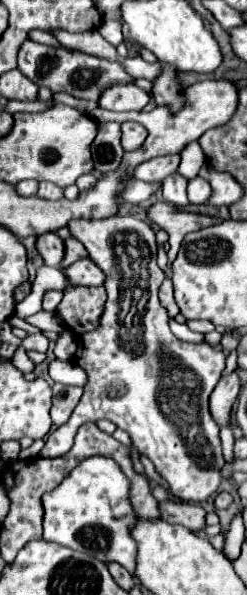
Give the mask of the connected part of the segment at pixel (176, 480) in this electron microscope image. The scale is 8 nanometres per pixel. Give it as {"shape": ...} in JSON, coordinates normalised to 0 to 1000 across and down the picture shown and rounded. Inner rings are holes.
{"shape":[[[449,363],[425,370],[296,370],[279,376],[296,400],[312,400],[360,424],[360,434],[425,457],[425,487],[433,508],[425,521],[401,534],[401,548],[368,558],[344,558],[312,568],[312,612],[352,625],[344,659],[304,682],[271,713],[239,716],[182,743],[174,756],[158,760],[166,770],[231,770],[296,750],[296,736],[328,713],[393,709],[409,703],[449,706],[474,719],[506,723],[538,743],[538,750],[587,763],[619,780],[628,790],[684,810],[700,830],[757,844],[822,844],[879,827],[895,810],[887,787],[903,783],[911,770],[895,763],[887,743],[887,716],[846,692],[846,666],[870,645],[911,622],[911,595],[895,588],[862,588],[846,578],[765,578],[725,571],[684,551],[684,524],[652,514],[636,501],[636,484],[668,471],[668,461],[636,447],[636,403],[619,383],[547,366],[547,363]],[[555,518],[555,541],[498,541],[498,521]],[[652,679],[692,679],[692,699],[668,696]]]}

